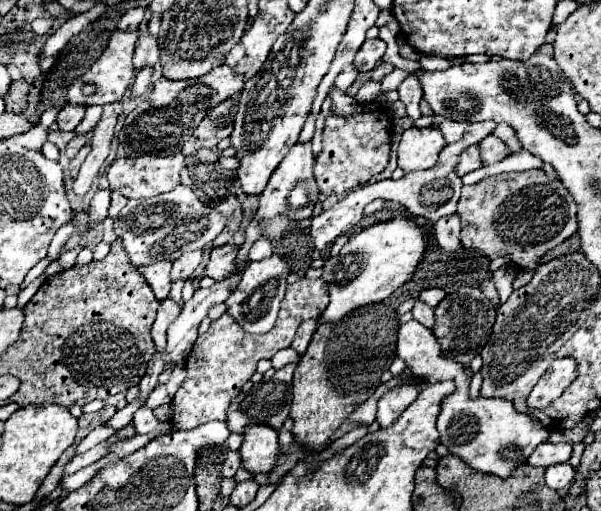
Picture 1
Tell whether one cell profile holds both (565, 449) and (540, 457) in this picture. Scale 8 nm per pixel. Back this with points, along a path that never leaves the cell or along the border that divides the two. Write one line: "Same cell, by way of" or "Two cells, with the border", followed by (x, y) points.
Same cell, by way of (549, 459)

